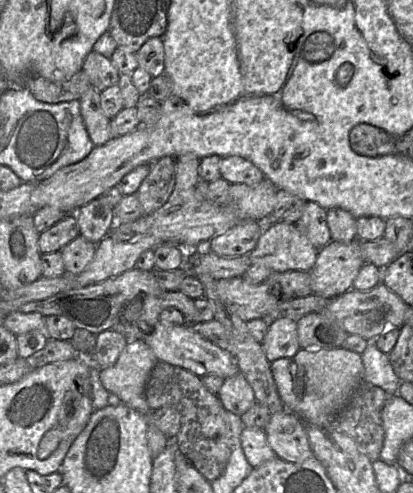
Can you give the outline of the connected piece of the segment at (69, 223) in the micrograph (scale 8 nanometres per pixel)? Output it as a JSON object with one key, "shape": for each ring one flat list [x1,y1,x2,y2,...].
{"shape":[[67,214,59,222,39,235,38,247,41,254,60,252,64,246,80,235,75,214]]}

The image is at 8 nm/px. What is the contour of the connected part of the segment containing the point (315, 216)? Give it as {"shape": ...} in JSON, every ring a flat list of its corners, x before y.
{"shape":[[314,201,305,203,297,225,318,250,332,240,327,225,327,210]]}

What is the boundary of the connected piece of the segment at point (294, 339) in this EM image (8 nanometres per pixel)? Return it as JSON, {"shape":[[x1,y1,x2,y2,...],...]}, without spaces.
{"shape":[[278,318,271,322,261,344,270,363,280,358,293,357,301,349,297,322,290,318]]}

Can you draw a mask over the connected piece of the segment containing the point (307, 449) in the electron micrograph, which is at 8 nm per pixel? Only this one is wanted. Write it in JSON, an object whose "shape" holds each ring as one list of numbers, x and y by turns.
{"shape":[[288,410,272,414,264,432,277,458,297,463,313,456,306,425]]}

